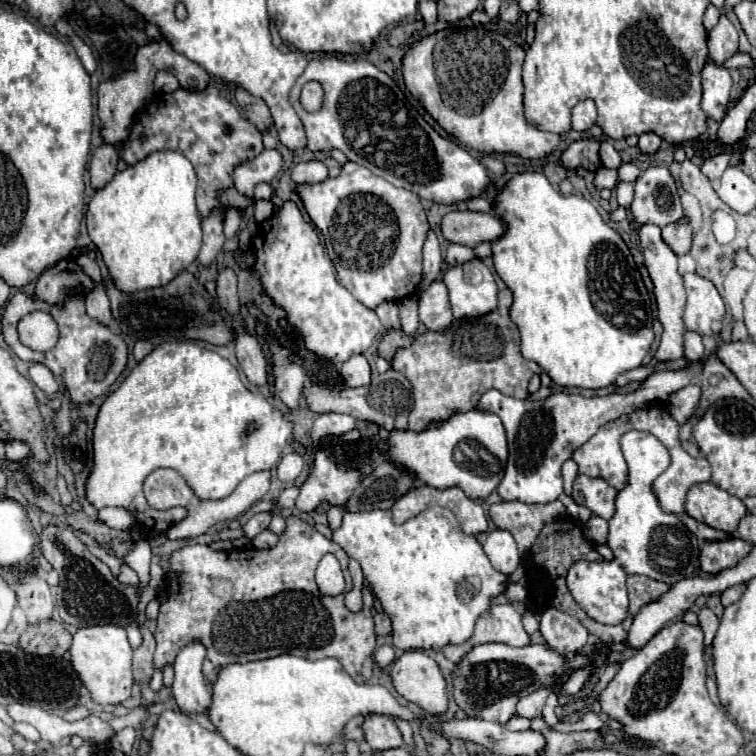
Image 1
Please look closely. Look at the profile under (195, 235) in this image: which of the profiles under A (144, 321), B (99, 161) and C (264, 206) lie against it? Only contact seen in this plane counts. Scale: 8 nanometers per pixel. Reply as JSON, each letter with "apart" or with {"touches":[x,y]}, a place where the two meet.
{"A":{"touches":[148,287]},"B":{"touches":[106,183]},"C":"apart"}

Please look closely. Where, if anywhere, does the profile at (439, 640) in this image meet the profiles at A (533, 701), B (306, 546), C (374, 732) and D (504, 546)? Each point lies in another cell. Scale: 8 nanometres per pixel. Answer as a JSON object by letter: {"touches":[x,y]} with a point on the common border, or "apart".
{"A":"apart","B":{"touches":[341,548]},"C":"apart","D":{"touches":[489,559]}}

